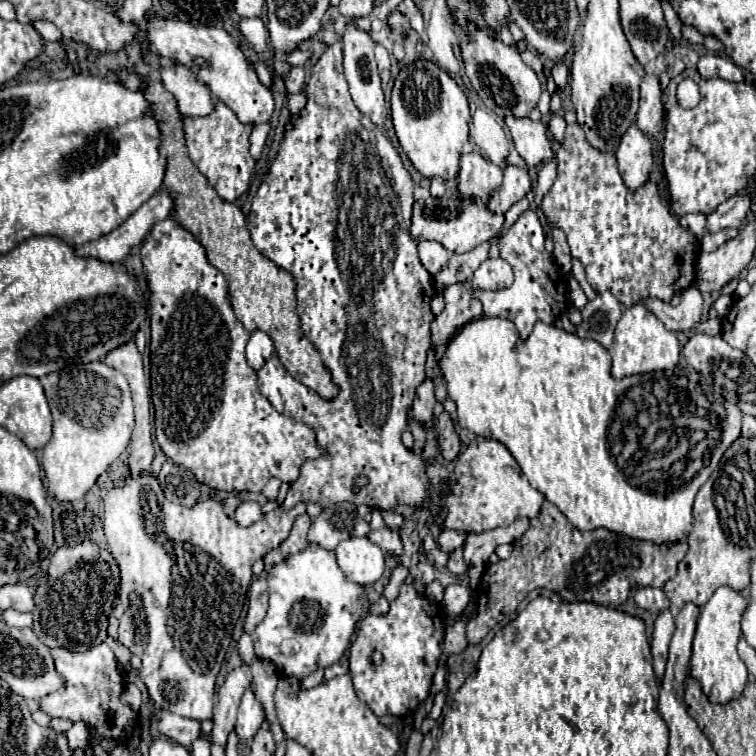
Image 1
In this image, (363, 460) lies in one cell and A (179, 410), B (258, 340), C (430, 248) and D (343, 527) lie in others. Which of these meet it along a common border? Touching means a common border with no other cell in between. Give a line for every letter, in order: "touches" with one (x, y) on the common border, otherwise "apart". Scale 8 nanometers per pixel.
A: touches (285, 414)
B: touches (265, 362)
C: touches (421, 262)
D: touches (341, 502)

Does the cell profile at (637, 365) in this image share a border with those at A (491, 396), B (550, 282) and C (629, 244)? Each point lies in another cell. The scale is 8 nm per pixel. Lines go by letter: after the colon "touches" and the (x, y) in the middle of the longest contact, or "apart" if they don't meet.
A: touches (635, 374)
B: apart
C: touches (632, 305)

